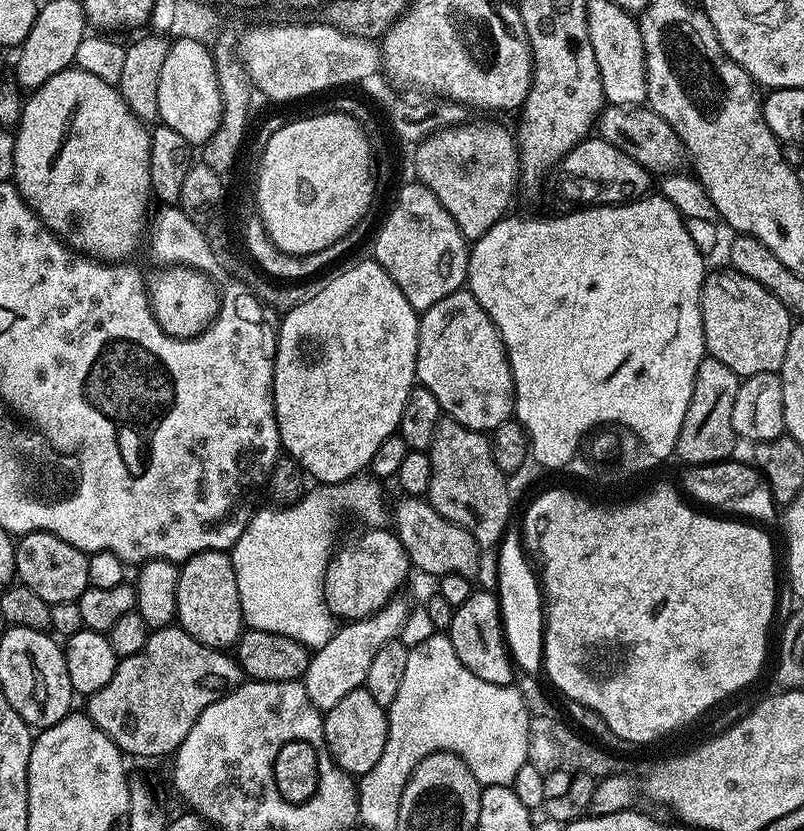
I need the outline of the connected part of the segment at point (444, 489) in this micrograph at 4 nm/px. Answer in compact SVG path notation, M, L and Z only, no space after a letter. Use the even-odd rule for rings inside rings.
M441 418L434 430L432 445L427 451L430 458L430 486L428 487L427 501L432 505L442 518L462 526L475 538L481 549L495 549L504 535L505 529L509 527L508 515L512 512L512 496L508 493L509 477L494 462L494 454L489 437L483 432L475 432L462 422L451 418Z

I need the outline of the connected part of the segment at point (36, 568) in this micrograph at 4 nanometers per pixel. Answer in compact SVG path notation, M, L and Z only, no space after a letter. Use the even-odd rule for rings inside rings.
M26 532L23 533L15 541L16 546L16 575L15 579L21 585L30 590L34 590L34 594L38 594L38 598L42 598L42 602L54 605L58 602L77 601L86 589L90 587L88 583L88 557L89 553L83 552L81 548L70 546L70 542L66 542L62 538L58 538L49 532Z

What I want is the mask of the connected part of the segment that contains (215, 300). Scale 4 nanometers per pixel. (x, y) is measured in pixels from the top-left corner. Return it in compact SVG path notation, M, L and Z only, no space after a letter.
M164 266L147 285L148 299L152 301L152 313L158 326L168 336L190 340L207 330L220 311L221 293L211 284L209 277L191 266Z

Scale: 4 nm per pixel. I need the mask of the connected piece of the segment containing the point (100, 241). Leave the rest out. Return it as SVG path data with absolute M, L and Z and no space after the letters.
M75 66L64 72L54 74L40 88L35 89L23 101L19 123L14 128L16 145L14 146L14 168L11 179L14 181L24 203L36 213L37 218L46 227L59 236L74 252L81 253L91 259L101 262L124 262L136 252L140 239L144 236L144 223L149 223L148 203L153 203L152 183L150 182L150 138L149 125L132 112L130 106L123 100L117 85L102 82L102 78L94 78L94 74L86 74Z

